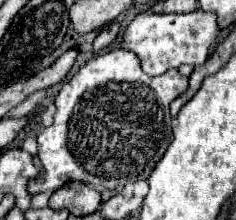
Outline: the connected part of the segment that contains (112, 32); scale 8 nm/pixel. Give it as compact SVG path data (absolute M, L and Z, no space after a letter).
M113 22L113 24L105 26L105 28L99 32L99 36L95 38L95 42L93 42L93 52L95 52L95 54L103 52L103 50L117 38L117 34L119 34L119 22Z

